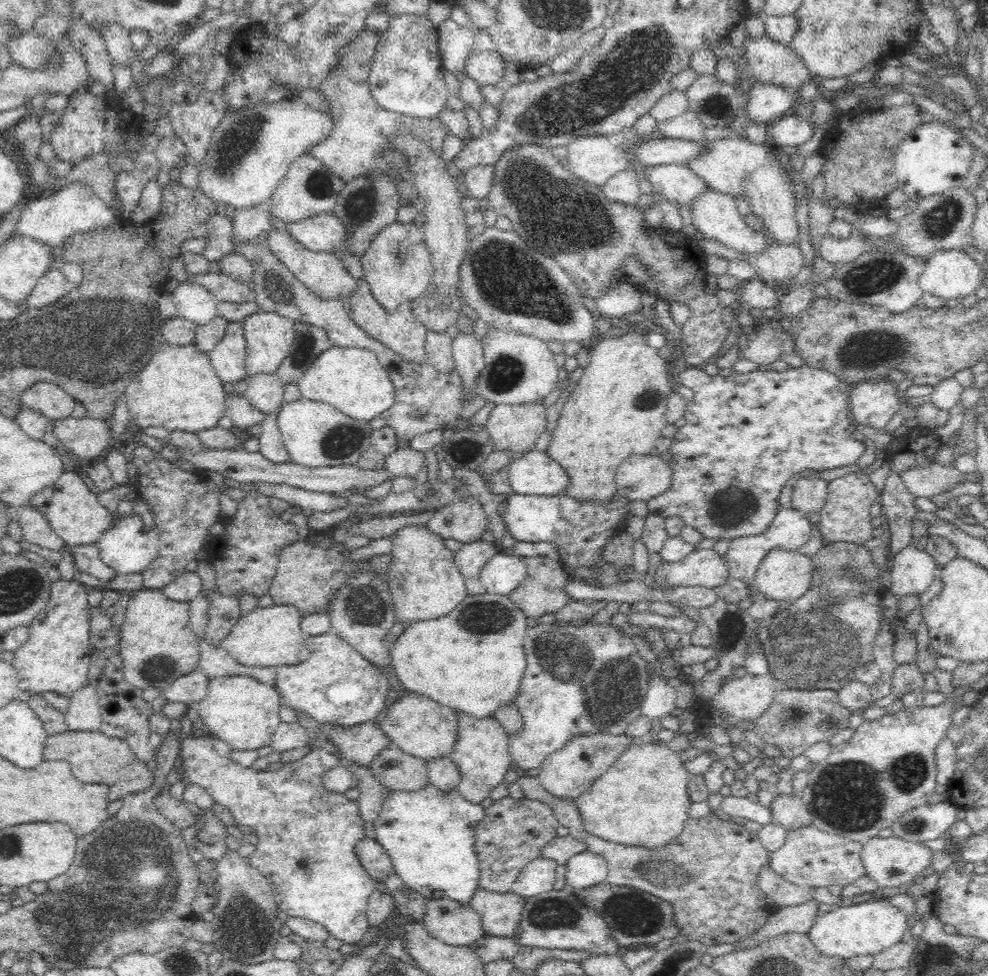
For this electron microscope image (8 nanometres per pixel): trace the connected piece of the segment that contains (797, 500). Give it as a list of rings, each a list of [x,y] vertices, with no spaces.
[[[806,473],[794,478],[791,483],[793,490],[790,507],[806,516],[818,513],[827,499],[827,482]]]

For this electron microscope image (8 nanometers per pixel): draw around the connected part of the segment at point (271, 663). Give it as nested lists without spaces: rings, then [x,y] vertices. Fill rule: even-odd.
[[[292,605],[258,607],[242,614],[220,645],[238,664],[246,667],[277,667],[301,663],[310,654],[305,645],[306,636],[301,629],[301,617],[299,610]]]

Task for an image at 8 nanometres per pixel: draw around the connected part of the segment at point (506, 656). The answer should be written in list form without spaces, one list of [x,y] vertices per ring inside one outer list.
[[[500,594],[466,595],[448,614],[432,620],[421,620],[404,627],[404,632],[391,643],[391,666],[406,691],[426,695],[442,706],[474,718],[494,717],[500,707],[514,705],[520,697],[521,680],[526,668],[523,642],[527,616]]]

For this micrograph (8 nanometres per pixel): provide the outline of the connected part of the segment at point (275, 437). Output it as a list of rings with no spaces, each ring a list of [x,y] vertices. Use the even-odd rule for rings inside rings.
[[[278,410],[268,414],[260,426],[262,432],[259,436],[259,453],[274,464],[290,463],[287,448],[282,440],[278,428]]]

